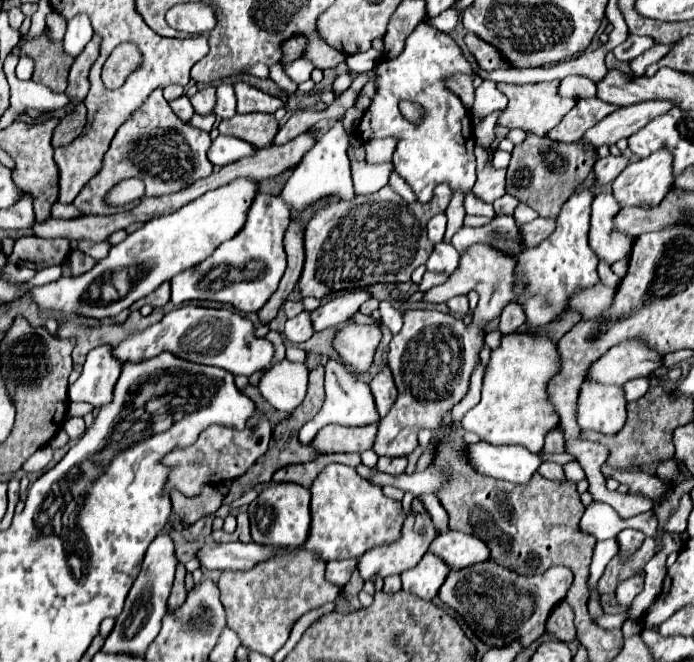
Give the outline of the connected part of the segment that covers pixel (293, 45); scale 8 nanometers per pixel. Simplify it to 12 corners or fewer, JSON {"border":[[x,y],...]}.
{"border":[[302,36],[290,38],[284,44],[284,60],[298,58],[306,40]]}

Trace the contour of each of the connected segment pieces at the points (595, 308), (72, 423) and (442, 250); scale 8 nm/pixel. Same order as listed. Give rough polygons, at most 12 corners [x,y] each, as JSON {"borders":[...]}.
{"borders":[[[604,284],[576,292],[570,308],[590,320],[608,310],[614,290]],[[84,418],[66,420],[70,440],[78,440],[86,430]],[[436,244],[426,268],[452,274],[458,252],[450,244]]]}

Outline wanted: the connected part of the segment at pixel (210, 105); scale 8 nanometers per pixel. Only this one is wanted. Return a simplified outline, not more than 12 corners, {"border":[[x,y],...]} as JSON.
{"border":[[208,86],[190,98],[196,114],[212,114],[216,88]]}

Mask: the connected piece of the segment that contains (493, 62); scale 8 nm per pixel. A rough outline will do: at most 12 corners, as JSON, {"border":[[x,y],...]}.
{"border":[[474,32],[464,42],[484,70],[510,70],[512,64],[496,46]]}

